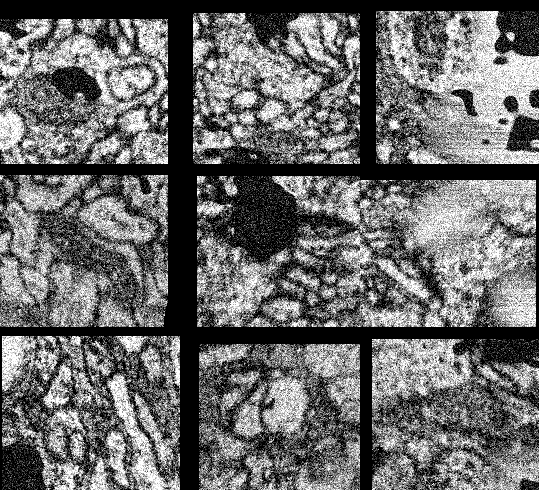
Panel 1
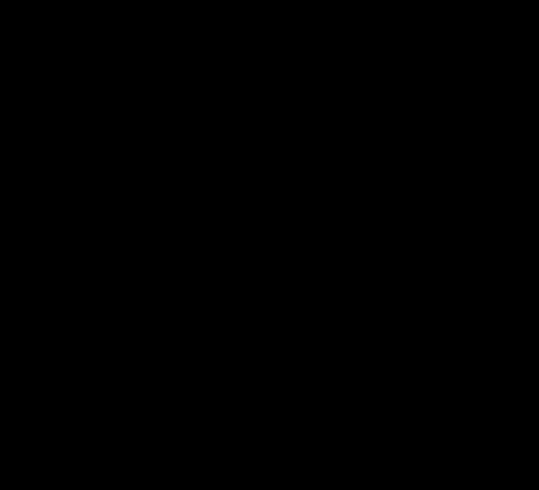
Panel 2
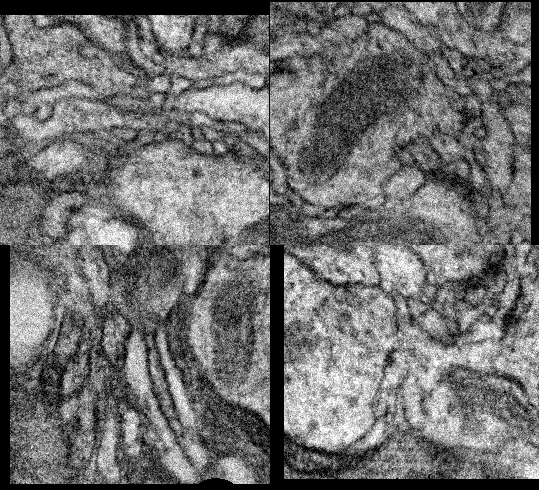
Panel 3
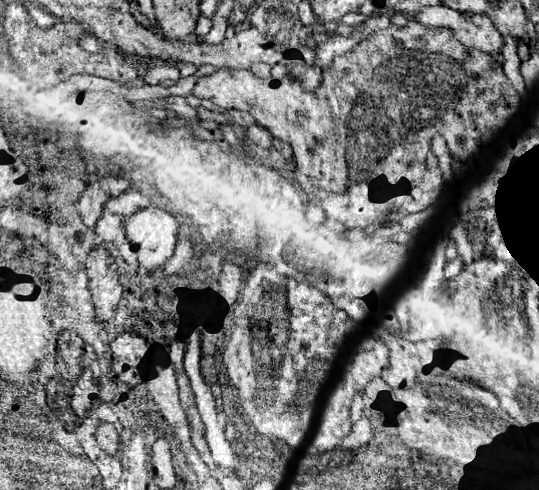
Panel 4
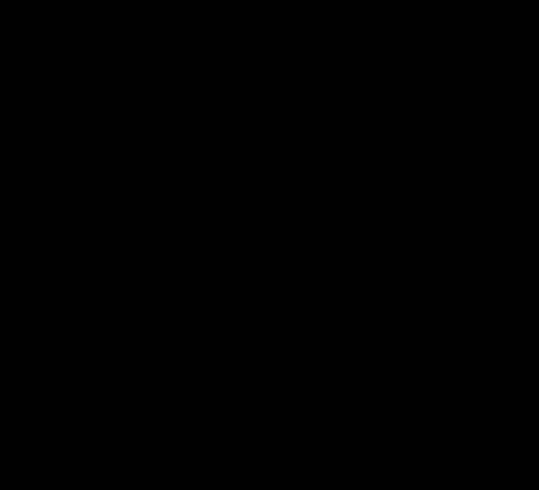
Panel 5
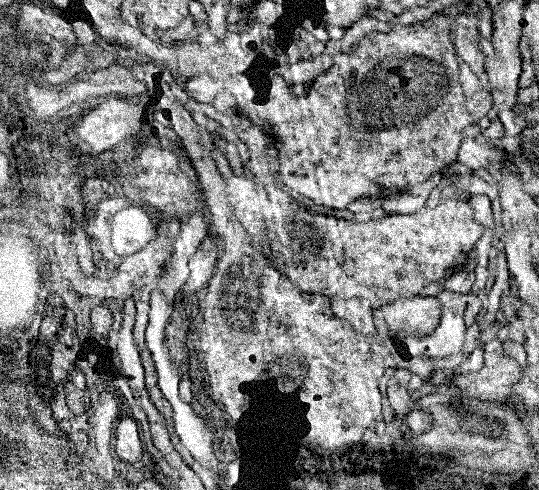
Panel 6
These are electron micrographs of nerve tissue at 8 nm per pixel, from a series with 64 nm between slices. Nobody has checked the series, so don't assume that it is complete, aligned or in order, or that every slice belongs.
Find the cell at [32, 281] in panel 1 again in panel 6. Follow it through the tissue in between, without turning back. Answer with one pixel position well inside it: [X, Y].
[398, 397]

